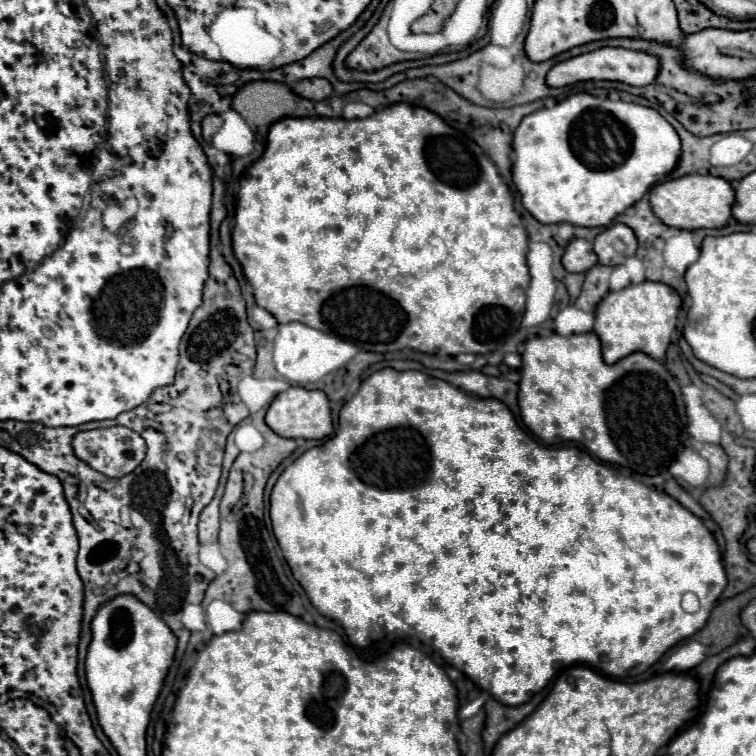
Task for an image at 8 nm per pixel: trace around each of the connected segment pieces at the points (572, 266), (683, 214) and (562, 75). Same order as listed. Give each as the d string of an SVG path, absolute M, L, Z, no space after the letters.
M574 238L568 242L564 256L562 256L562 266L568 272L586 272L598 262L598 256L592 250L592 244L582 238Z
M688 174L676 180L656 184L650 190L650 204L654 214L668 226L698 230L698 228L722 228L732 216L734 190L728 180L712 174Z
M598 48L594 52L588 54L580 54L574 56L570 60L564 60L560 64L556 64L550 72L548 72L548 86L560 88L560 86L568 86L574 82L582 82L582 80L618 80L630 86L648 86L656 80L660 72L660 60L652 54L646 52L638 52L638 50L626 50L626 48Z

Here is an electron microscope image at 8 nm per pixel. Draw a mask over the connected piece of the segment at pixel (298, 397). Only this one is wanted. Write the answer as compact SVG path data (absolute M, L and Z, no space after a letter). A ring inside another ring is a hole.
M290 386L288 390L280 392L274 402L270 404L266 412L266 424L284 438L306 438L306 440L320 440L332 434L332 416L330 416L330 406L328 398L322 390L306 390L298 386Z

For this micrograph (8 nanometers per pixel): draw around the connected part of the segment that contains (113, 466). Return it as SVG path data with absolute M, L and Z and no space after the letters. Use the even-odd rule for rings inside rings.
M112 426L112 428L96 428L90 432L78 432L74 436L72 448L79 459L88 463L98 472L106 472L108 478L122 478L122 476L134 472L134 468L146 456L144 438L126 426Z

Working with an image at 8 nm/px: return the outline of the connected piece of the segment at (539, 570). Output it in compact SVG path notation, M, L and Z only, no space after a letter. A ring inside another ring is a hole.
M382 368L368 376L360 390L342 406L338 432L322 446L306 450L280 474L270 494L270 520L294 578L322 616L342 624L354 648L374 652L388 648L398 638L418 638L506 706L520 706L538 694L554 678L554 664L586 664L606 676L636 676L646 672L668 648L682 638L690 638L706 624L726 586L718 544L702 520L672 496L666 492L660 494L630 476L622 476L582 448L542 446L516 424L512 412L500 400L468 394L420 370L398 372ZM686 592L694 592L700 598L700 610L694 614L684 612L680 606Z

